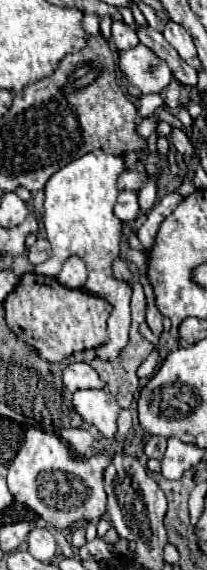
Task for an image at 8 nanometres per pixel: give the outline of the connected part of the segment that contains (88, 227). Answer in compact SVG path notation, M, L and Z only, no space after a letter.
M92 150L78 160L72 160L46 182L46 198L44 198L44 228L46 236L52 244L52 258L34 268L36 274L56 278L64 260L68 256L80 256L88 268L88 282L84 292L106 298L114 310L108 318L108 334L110 342L100 346L96 354L100 358L116 358L120 350L128 344L130 330L130 294L132 288L126 282L120 282L112 276L112 262L120 254L120 238L122 238L122 222L114 216L112 208L116 204L118 188L116 180L124 170L122 156L104 154L102 150Z

